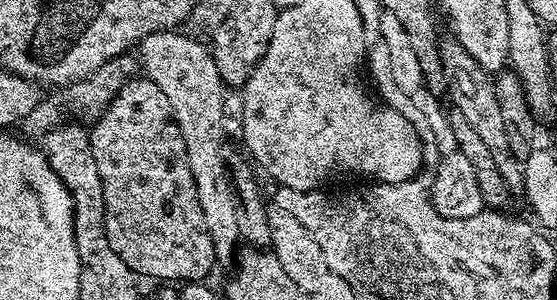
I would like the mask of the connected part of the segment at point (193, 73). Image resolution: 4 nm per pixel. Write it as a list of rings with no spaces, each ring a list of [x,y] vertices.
[[[168,31],[145,35],[145,39],[141,39],[137,46],[137,61],[147,80],[157,83],[165,99],[169,99],[171,115],[185,139],[185,155],[189,159],[189,171],[193,171],[193,183],[197,187],[197,199],[201,203],[201,215],[205,215],[205,227],[209,231],[209,239],[213,239],[215,260],[220,266],[230,266],[236,260],[241,238],[237,227],[235,189],[231,185],[227,157],[223,153],[223,132],[227,129],[227,113],[223,108],[227,105],[227,97],[223,94],[225,86],[221,71],[217,71],[215,56],[204,42],[187,36],[186,32]]]

